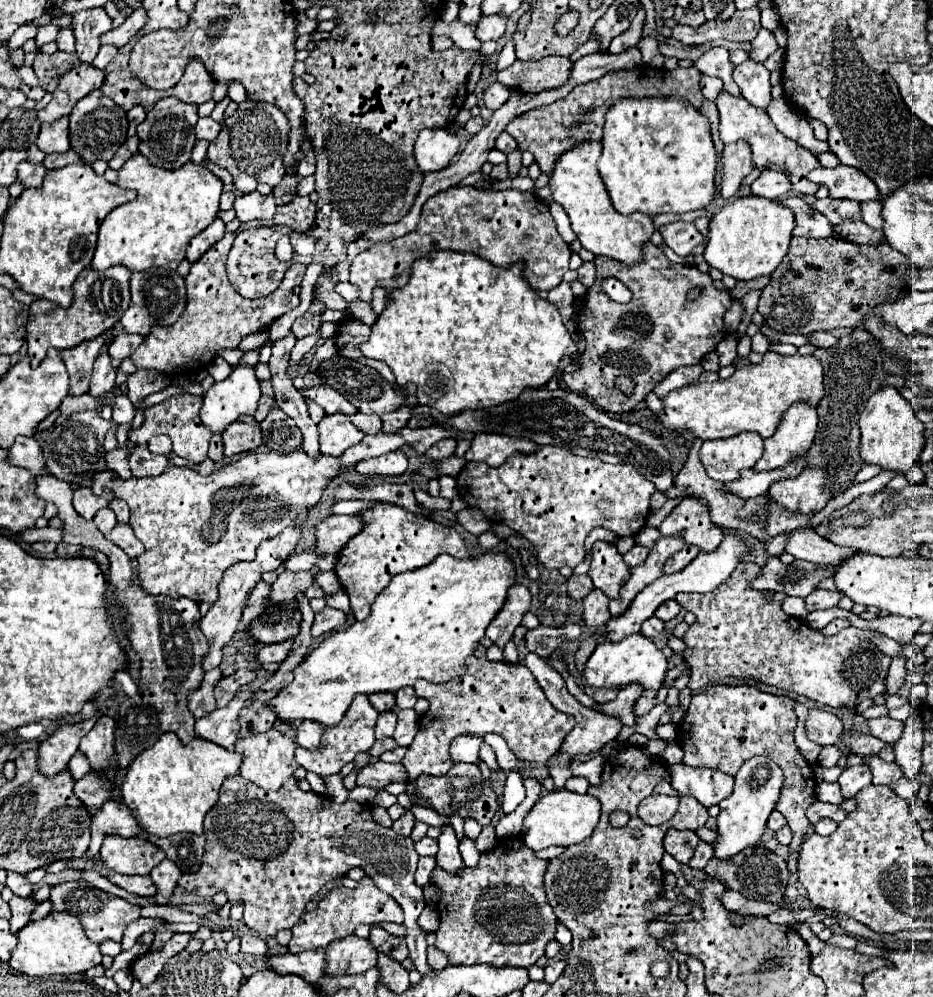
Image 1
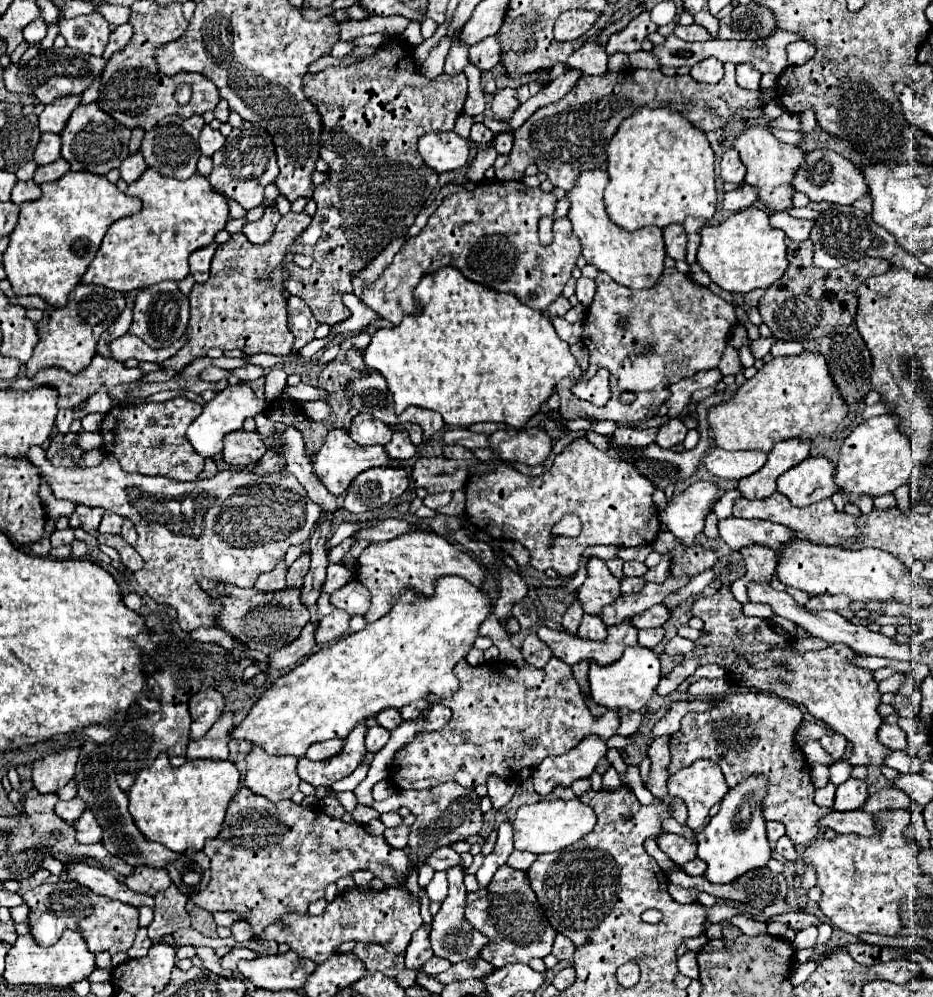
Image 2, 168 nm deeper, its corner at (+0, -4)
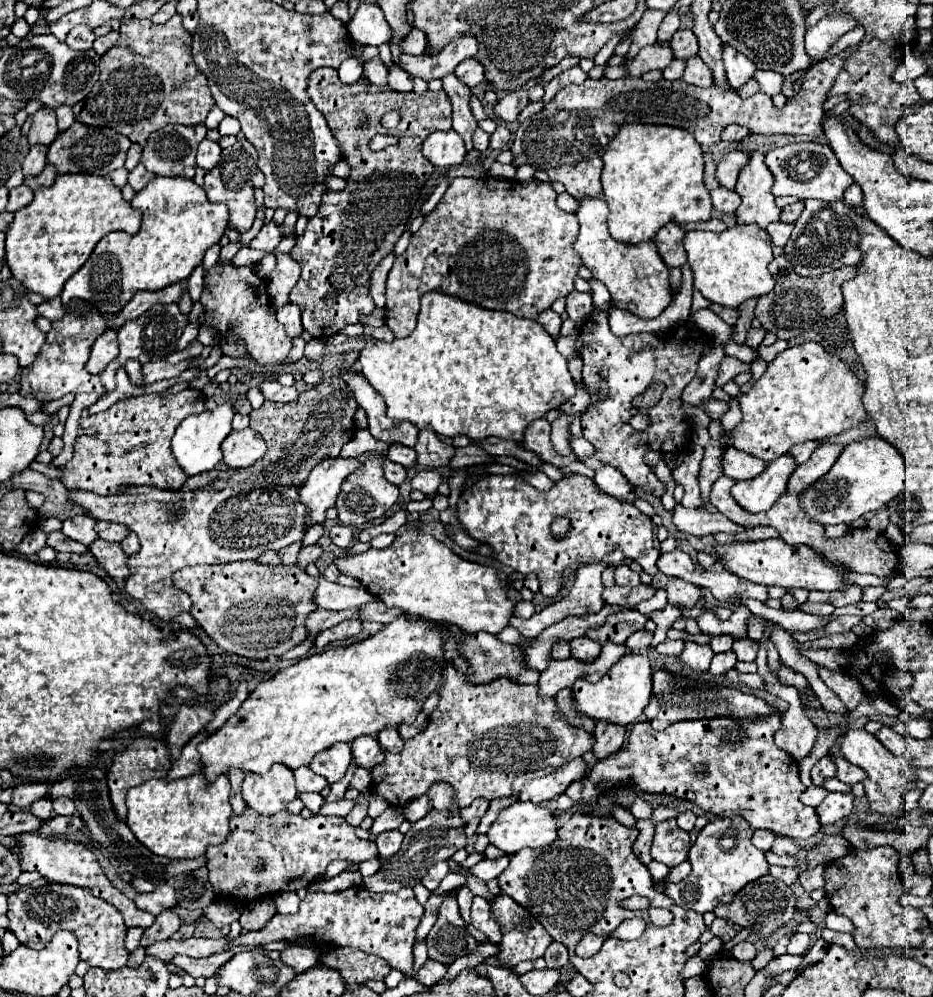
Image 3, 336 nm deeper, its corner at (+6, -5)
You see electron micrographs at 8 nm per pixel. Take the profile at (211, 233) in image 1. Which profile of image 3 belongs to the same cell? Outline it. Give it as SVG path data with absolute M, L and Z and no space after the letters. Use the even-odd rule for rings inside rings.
M201 265L191 273L191 277L187 279L187 283L189 283L189 297L193 301L199 301L201 291L203 291L203 267Z

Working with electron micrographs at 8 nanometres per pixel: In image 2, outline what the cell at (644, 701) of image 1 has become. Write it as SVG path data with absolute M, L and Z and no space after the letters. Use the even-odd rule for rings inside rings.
M623 708L623 710L619 710L619 714L621 714L621 726L619 726L617 734L621 734L621 736L631 736L633 732L637 732L637 728L639 728L641 720L645 718L647 710L641 708L641 710L637 710L637 712L629 712L627 708Z

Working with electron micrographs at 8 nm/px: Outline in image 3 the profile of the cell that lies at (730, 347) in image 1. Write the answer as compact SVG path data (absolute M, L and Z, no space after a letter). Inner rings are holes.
M725 357L723 363L721 363L721 369L719 369L719 377L717 377L715 387L723 387L723 385L725 385L727 381L731 381L735 375L745 373L745 371L751 371L751 363L743 363L743 361L739 361L737 357Z

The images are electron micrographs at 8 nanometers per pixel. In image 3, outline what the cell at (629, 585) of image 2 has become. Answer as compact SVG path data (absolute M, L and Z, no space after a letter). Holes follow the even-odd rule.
M639 585L635 589L627 589L627 587L611 587L603 591L603 601L607 605L617 605L617 607L625 607L625 609L635 609L637 603L651 599L655 595L655 589L649 585Z

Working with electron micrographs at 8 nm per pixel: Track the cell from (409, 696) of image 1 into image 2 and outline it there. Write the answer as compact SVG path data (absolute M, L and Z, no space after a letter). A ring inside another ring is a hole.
M417 700L417 702L401 708L401 716L403 716L403 720L417 720L425 708L429 708L429 704L425 700Z

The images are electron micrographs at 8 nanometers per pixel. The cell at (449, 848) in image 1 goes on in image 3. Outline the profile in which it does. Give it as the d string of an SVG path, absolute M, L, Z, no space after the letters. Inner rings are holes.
M445 897L437 923L427 935L427 947L429 957L443 965L451 965L457 957L469 955L477 949L475 939L465 929L465 921L457 909L455 897Z

